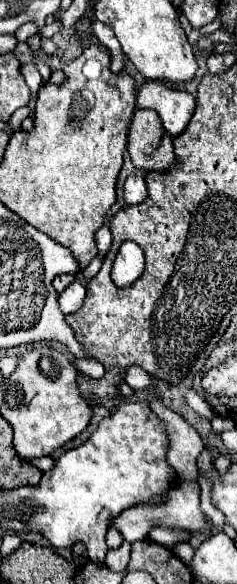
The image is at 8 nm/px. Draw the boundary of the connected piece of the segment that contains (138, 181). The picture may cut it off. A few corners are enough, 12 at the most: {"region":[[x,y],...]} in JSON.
{"region":[[130,176],[124,182],[124,202],[128,206],[146,198],[144,178]]}

